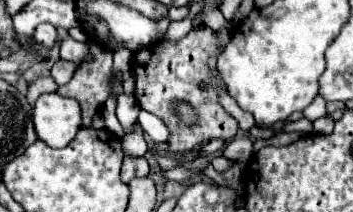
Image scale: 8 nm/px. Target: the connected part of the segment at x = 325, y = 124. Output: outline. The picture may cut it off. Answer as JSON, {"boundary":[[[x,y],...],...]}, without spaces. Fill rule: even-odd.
{"boundary":[[[326,115],[325,117],[321,117],[313,122],[313,130],[315,133],[320,134],[329,134],[334,129],[335,121],[332,119],[330,115]]]}

